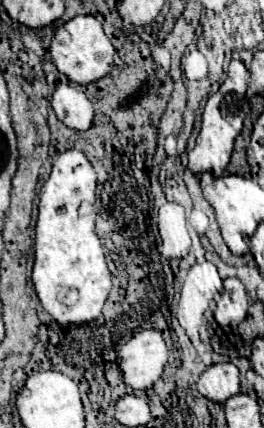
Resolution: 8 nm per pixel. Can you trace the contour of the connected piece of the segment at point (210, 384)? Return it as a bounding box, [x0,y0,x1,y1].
[198,363,240,403]

